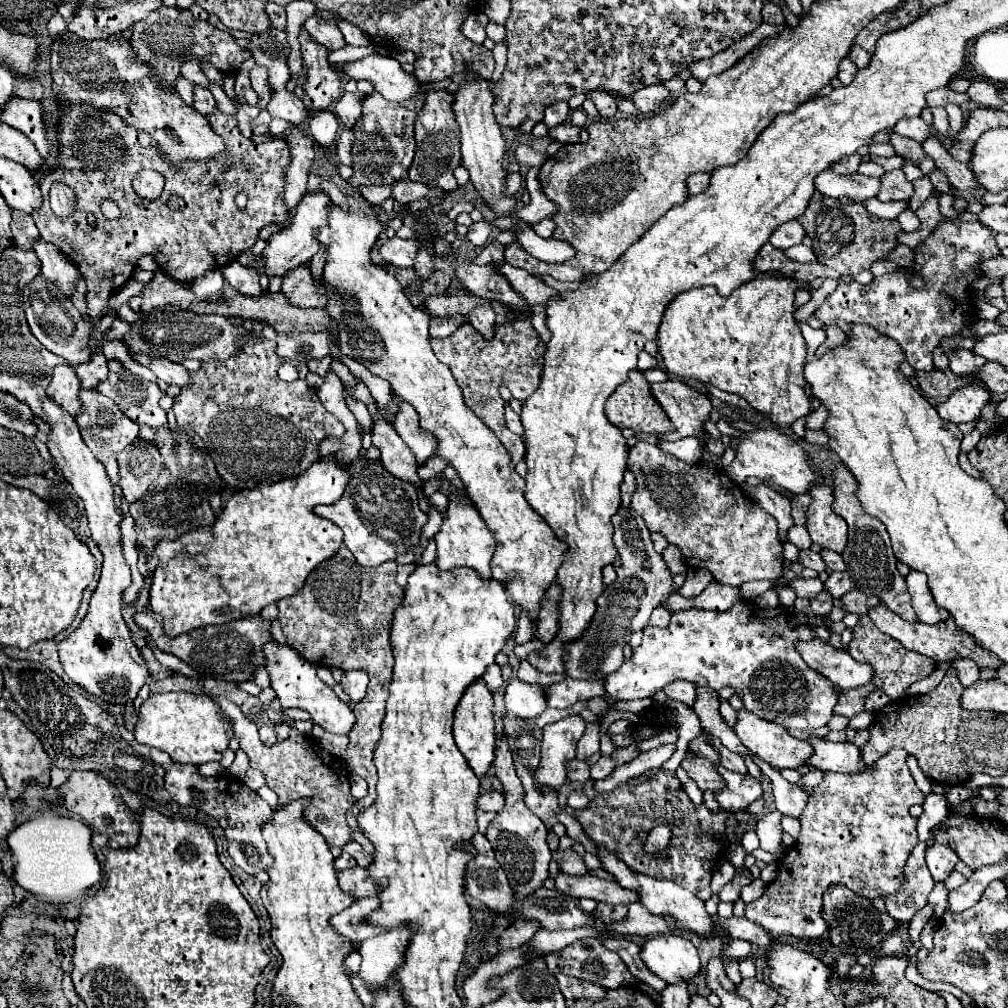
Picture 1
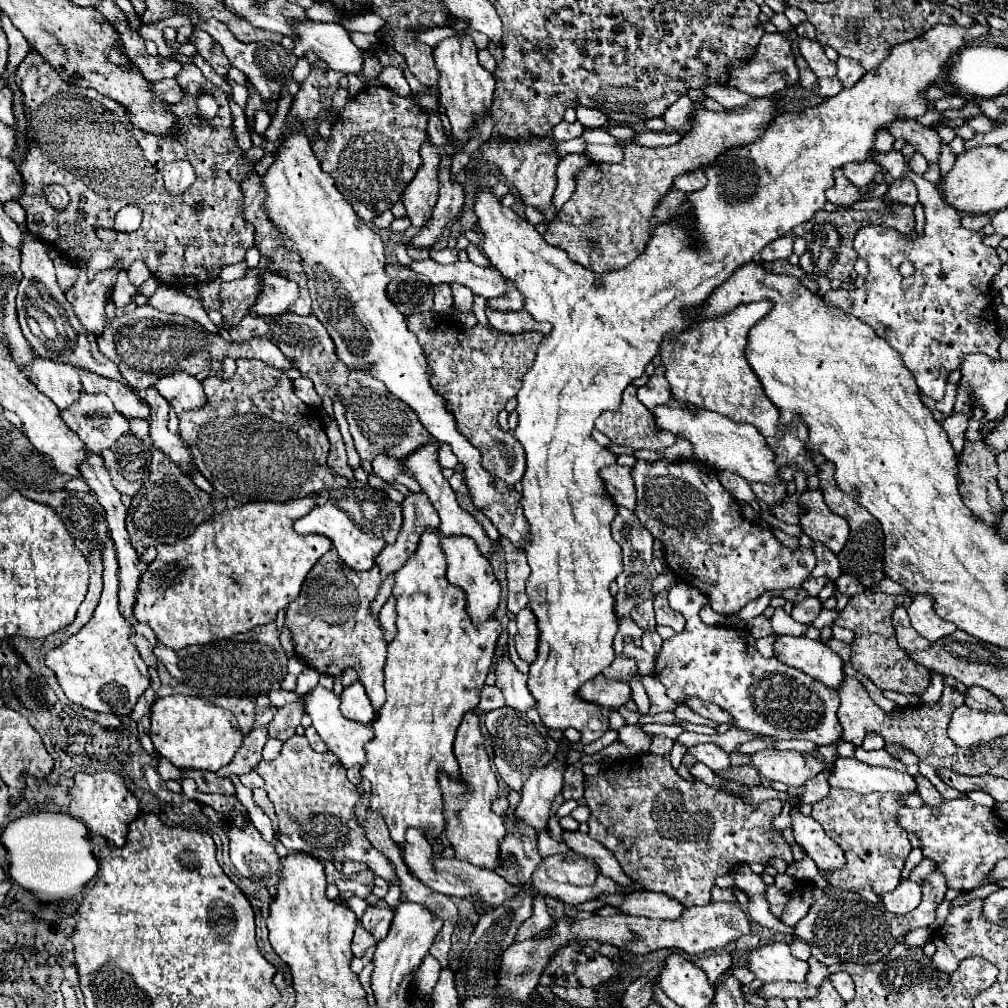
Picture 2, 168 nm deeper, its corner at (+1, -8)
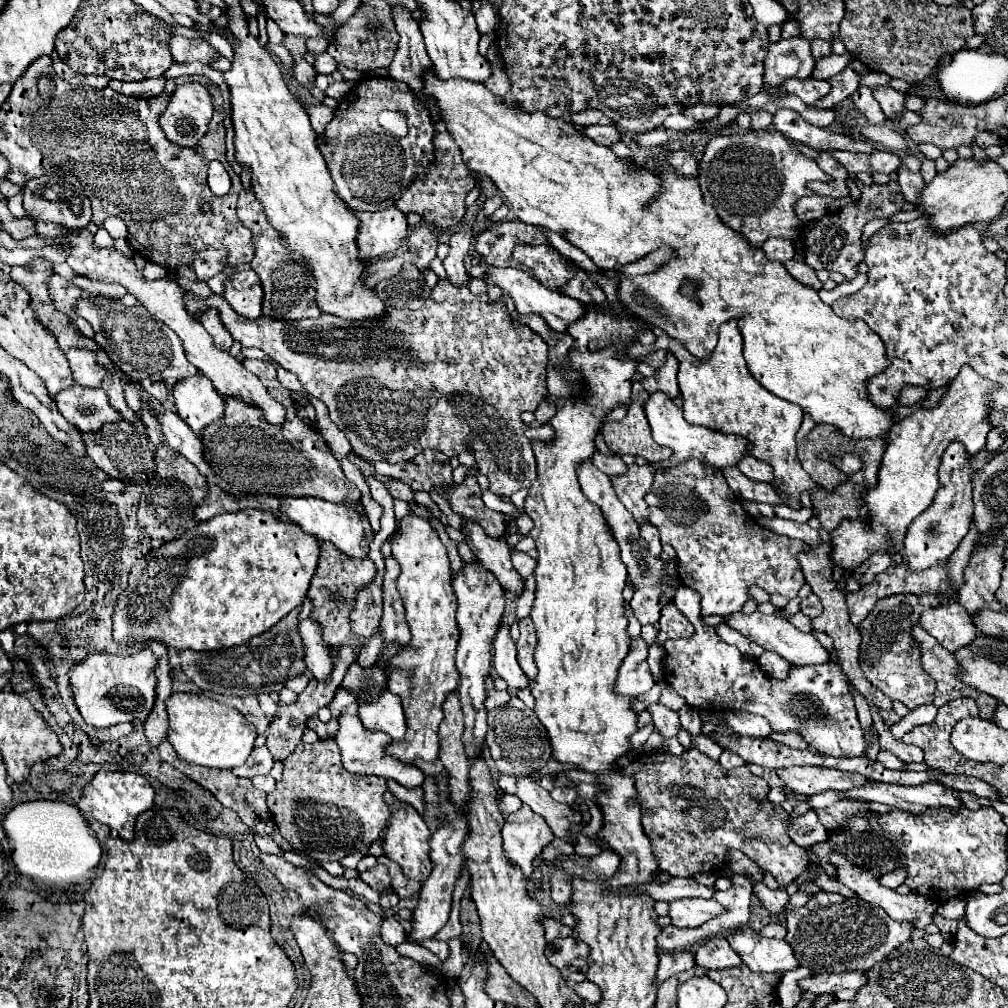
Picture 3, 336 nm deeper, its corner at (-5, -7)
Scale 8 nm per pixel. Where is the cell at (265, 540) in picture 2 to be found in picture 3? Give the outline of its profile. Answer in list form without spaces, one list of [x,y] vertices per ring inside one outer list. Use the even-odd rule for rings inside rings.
[[[242,509],[238,513],[220,513],[204,523],[198,523],[194,529],[186,531],[182,537],[174,539],[174,541],[166,541],[162,543],[158,549],[146,553],[144,557],[140,557],[132,569],[130,569],[130,577],[128,577],[128,587],[120,593],[116,607],[114,607],[114,615],[112,615],[112,637],[118,645],[124,647],[134,647],[140,643],[150,643],[150,641],[158,641],[166,647],[172,647],[176,651],[184,651],[184,649],[192,649],[192,651],[216,651],[216,649],[224,649],[224,647],[234,647],[234,645],[242,645],[248,643],[252,637],[264,633],[266,629],[270,629],[272,625],[276,625],[284,615],[288,615],[296,605],[302,605],[310,579],[314,575],[316,563],[318,563],[318,555],[320,555],[320,545],[316,541],[316,537],[304,533],[298,525],[294,523],[282,523],[278,521],[272,513],[268,511],[258,511],[258,509]]]

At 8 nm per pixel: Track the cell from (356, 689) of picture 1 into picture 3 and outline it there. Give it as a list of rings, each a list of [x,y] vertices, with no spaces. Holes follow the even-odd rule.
[[[388,689],[382,693],[378,701],[372,701],[372,705],[360,705],[358,717],[362,719],[366,729],[384,731],[394,741],[400,741],[406,733],[402,701]]]

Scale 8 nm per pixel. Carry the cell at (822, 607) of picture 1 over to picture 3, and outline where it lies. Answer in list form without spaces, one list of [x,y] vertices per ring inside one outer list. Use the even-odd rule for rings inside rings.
[[[808,595],[808,597],[806,597],[806,599],[802,599],[802,603],[800,603],[800,611],[802,611],[804,615],[808,615],[810,619],[818,617],[818,615],[822,613],[820,599],[818,599],[816,595]]]

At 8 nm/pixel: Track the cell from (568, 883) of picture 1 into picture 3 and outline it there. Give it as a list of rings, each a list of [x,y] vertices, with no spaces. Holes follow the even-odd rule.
[[[684,899],[670,903],[670,919],[676,927],[700,927],[706,921],[724,913],[724,907],[714,899]]]

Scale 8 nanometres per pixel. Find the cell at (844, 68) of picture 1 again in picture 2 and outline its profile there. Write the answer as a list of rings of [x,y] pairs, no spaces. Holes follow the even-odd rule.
[[[834,76],[834,78],[822,78],[822,80],[818,80],[820,82],[820,90],[818,90],[818,96],[820,98],[830,98],[830,96],[834,96],[834,94],[838,94],[844,86],[842,86],[842,82]]]

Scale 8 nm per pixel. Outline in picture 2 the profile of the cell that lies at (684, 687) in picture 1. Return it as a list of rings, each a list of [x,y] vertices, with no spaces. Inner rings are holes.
[[[690,696],[688,700],[684,700],[684,704],[686,704],[692,712],[696,712],[696,714],[700,714],[700,716],[704,716],[704,718],[716,720],[716,722],[720,722],[720,724],[732,720],[730,714],[726,714],[722,708],[718,708],[718,706],[714,706],[714,704],[708,704],[708,702],[700,700],[700,698],[692,698],[692,696]]]

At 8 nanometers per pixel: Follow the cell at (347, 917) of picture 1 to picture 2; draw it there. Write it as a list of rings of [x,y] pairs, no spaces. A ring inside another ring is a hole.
[[[368,906],[366,912],[360,918],[360,926],[364,930],[368,930],[376,940],[386,938],[388,930],[390,930],[390,922],[392,922],[392,910],[390,908],[376,908],[376,906]]]

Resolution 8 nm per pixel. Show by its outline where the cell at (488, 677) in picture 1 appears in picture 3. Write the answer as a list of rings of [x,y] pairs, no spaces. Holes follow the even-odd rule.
[[[492,689],[492,691],[488,691],[488,697],[486,697],[486,709],[487,711],[491,711],[492,709],[502,707],[508,701],[510,701],[510,693],[508,691],[496,691],[496,689]]]

